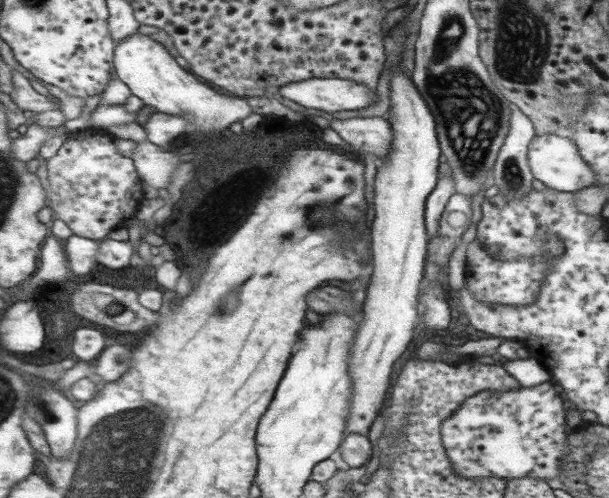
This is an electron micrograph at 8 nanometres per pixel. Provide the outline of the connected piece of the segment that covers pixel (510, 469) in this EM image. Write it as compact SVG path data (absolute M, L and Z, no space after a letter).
M549 384L535 388L511 390L507 394L475 394L461 404L441 426L443 445L455 473L466 478L523 478L532 476L543 481L559 477L561 458L569 448L569 428L565 422L565 402Z

